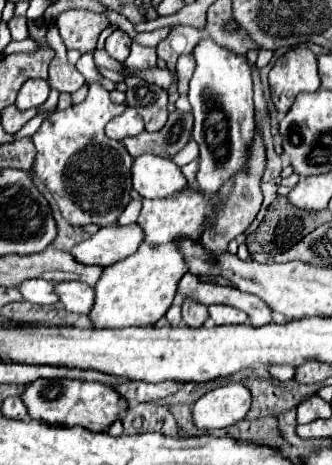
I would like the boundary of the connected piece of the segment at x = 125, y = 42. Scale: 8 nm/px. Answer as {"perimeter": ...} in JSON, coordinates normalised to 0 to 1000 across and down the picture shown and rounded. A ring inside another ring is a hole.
{"perimeter":[[[349,62],[349,67],[319,84],[319,114],[325,114],[331,123],[343,123],[349,131],[373,135],[373,131],[386,127],[386,118],[392,118],[392,97],[398,97],[398,84],[392,84],[373,67]]]}

